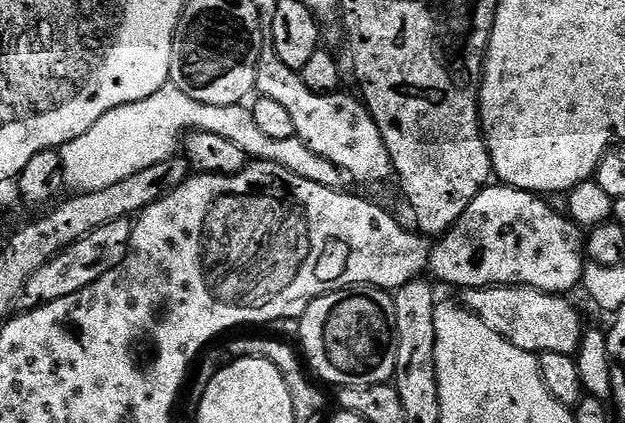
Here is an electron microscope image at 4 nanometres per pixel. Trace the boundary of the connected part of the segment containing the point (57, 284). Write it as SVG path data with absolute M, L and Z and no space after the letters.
M127 216L114 222L106 222L106 226L98 226L91 234L82 237L78 242L66 246L42 270L34 270L30 282L22 290L18 304L21 309L39 308L42 304L58 302L58 298L70 298L86 286L98 282L128 257L128 249L132 247L133 221Z

